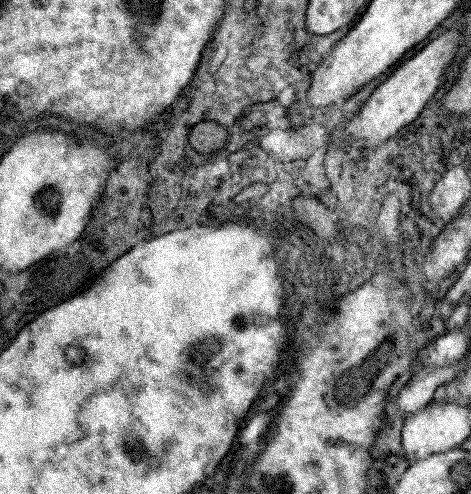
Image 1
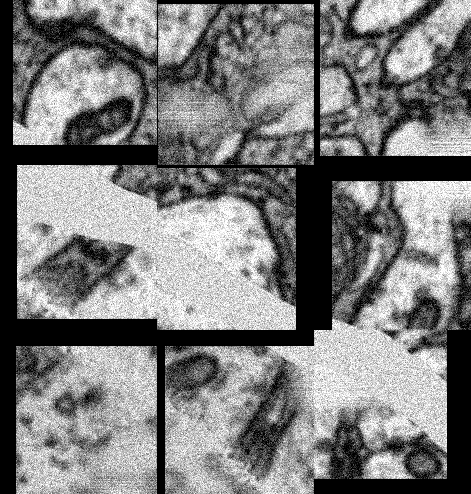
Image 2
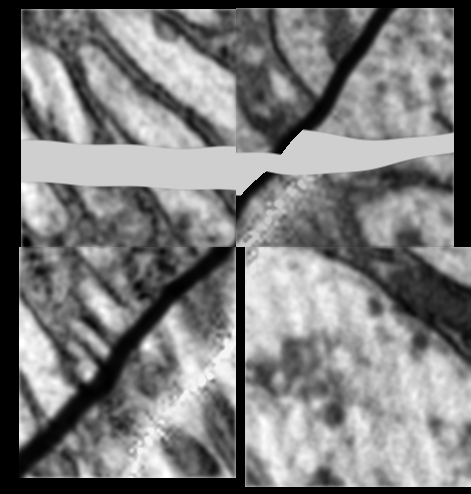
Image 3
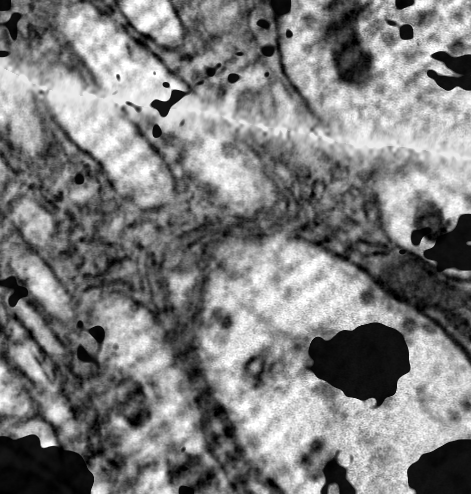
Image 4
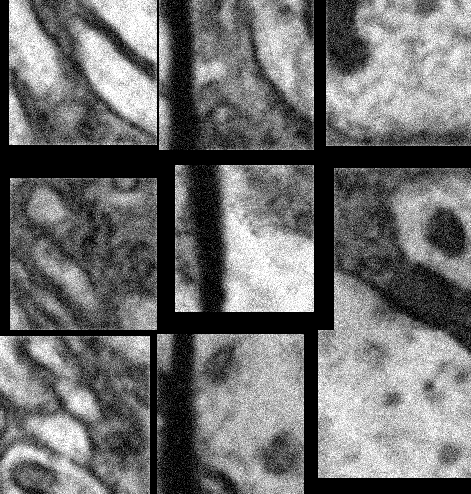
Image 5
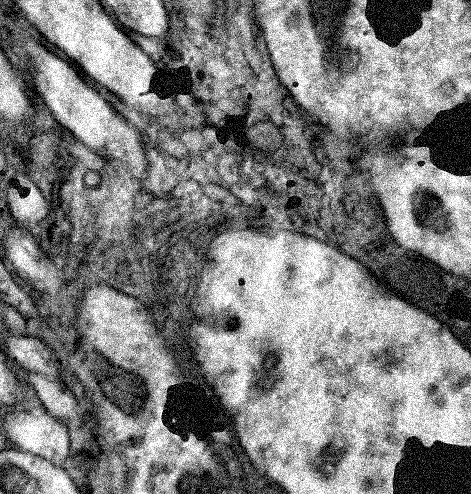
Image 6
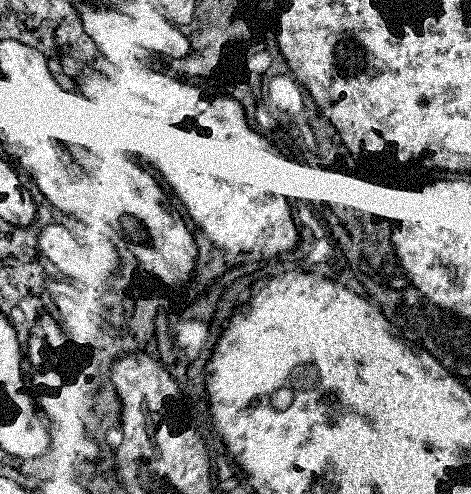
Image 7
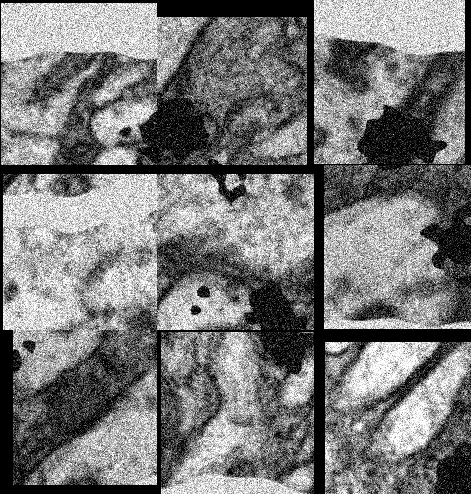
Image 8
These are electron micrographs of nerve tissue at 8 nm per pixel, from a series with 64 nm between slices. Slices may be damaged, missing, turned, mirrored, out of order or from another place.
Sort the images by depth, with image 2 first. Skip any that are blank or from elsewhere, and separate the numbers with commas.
2, 8, 1, 6, 5, 4, 3, 7

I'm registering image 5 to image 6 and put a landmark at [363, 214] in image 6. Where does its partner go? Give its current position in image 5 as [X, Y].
[367, 228]

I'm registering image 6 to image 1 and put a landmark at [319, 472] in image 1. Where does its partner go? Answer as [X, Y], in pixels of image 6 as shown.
[151, 472]

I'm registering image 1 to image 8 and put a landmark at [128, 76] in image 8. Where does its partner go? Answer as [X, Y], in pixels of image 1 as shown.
[440, 374]

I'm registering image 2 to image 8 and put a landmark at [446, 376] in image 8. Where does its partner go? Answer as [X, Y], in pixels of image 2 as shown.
[446, 16]

